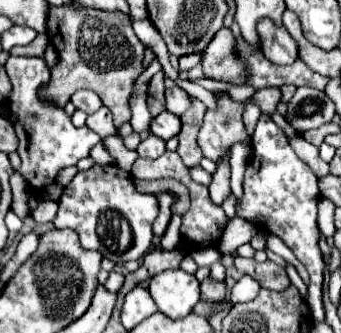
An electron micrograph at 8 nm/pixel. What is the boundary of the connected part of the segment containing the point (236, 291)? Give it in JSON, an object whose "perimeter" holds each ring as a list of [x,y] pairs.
{"perimeter":[[[242,276],[242,278],[234,284],[232,294],[230,294],[230,300],[234,302],[234,306],[240,304],[240,302],[244,304],[244,302],[250,302],[258,292],[260,292],[260,284],[254,282],[250,276]]]}

